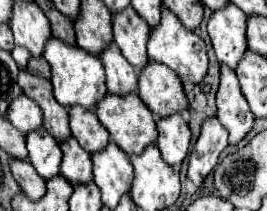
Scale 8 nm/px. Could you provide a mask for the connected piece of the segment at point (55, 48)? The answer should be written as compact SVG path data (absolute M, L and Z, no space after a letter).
M52 38L50 44L46 44L44 50L44 58L50 62L52 66L52 86L54 86L54 98L64 106L64 108L72 108L72 106L82 106L86 110L92 110L98 106L98 100L102 100L108 90L106 90L106 78L104 78L104 68L100 58L84 52L78 46L70 46L70 44L62 44L60 40Z

